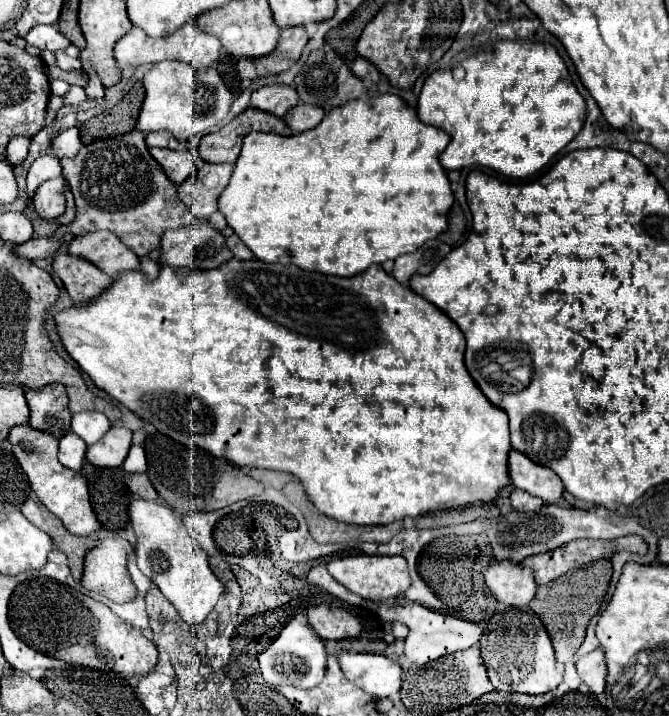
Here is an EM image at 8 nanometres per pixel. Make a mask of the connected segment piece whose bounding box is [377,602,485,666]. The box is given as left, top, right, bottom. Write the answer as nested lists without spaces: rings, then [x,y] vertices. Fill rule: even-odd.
[[[379,602],[377,604],[377,616],[383,622],[401,622],[409,628],[409,636],[405,642],[405,654],[411,662],[415,662],[419,666],[425,662],[431,662],[443,654],[477,646],[483,632],[485,632],[485,624],[461,620],[455,616],[445,616],[445,614],[429,610],[421,604],[411,604],[411,602],[409,604],[397,604],[397,606],[387,606],[385,602]]]

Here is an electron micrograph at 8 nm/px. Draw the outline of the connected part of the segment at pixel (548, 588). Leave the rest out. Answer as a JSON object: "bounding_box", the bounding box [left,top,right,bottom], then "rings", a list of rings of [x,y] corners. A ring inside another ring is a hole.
{"bounding_box":[529,560,613,664],"rings":[[[597,560],[597,562],[591,562],[577,570],[571,570],[567,574],[563,574],[561,578],[537,588],[537,594],[529,606],[533,608],[533,612],[541,618],[543,626],[547,628],[553,648],[555,648],[555,656],[561,664],[571,662],[573,654],[583,644],[585,628],[587,628],[589,620],[599,612],[599,608],[607,596],[611,570],[613,570],[611,560]]]}

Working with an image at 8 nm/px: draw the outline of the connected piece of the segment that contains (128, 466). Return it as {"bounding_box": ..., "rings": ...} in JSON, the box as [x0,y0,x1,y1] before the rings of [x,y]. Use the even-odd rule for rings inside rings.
{"bounding_box":[123,446,147,472],"rings":[[[131,446],[125,462],[123,462],[125,472],[145,472],[147,470],[147,460],[145,460],[145,450],[141,446]]]}

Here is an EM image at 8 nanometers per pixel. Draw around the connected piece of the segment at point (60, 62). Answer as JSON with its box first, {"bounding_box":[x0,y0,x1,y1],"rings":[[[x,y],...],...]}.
{"bounding_box":[55,50,81,70],"rings":[[[63,50],[55,52],[55,56],[57,56],[57,66],[61,70],[81,70],[81,60],[79,58],[69,58]]]}

